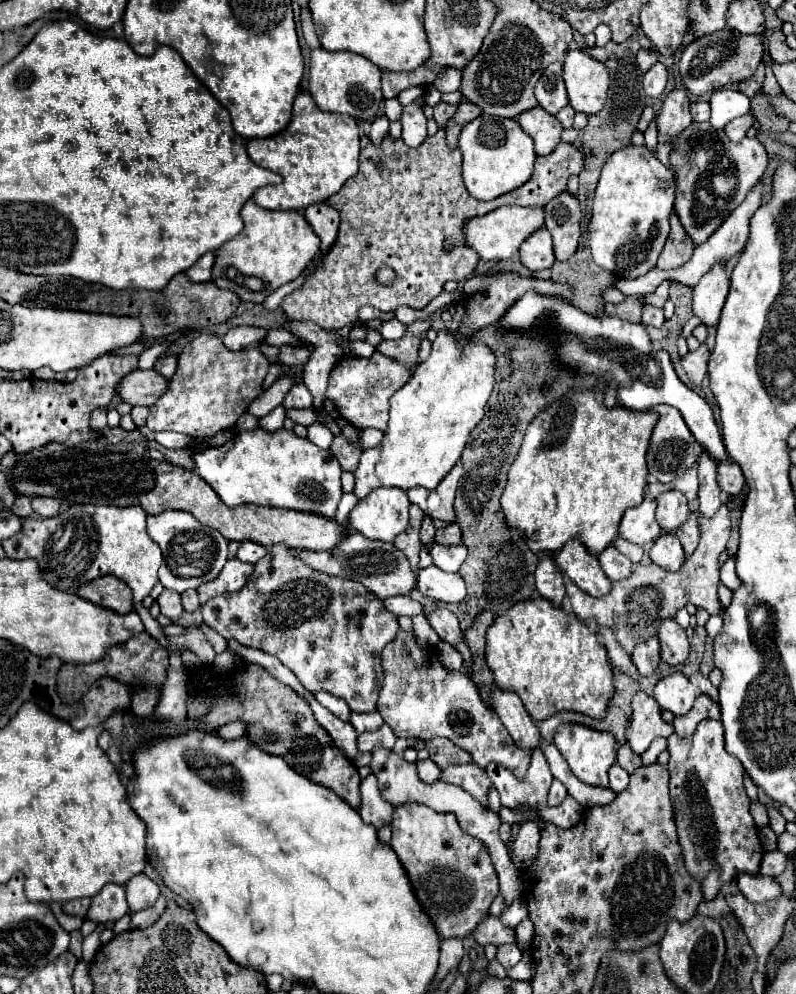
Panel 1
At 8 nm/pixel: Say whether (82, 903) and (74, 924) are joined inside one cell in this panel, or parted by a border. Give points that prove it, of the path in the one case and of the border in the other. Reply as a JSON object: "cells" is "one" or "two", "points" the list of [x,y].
{"cells":"two","points":[[62,905],[62,909],[65,914],[84,919]]}

